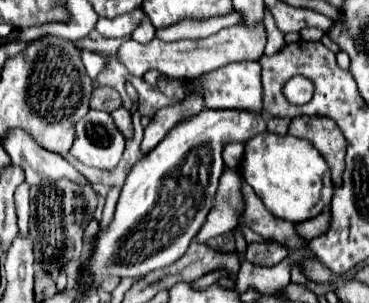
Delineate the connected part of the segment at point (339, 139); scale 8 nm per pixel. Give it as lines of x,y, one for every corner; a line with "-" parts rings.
296,116
290,122
288,134
296,138
306,138
314,144
314,148
328,162
334,186
338,188
342,184
342,172
344,172
346,138
342,136
336,122
324,116

